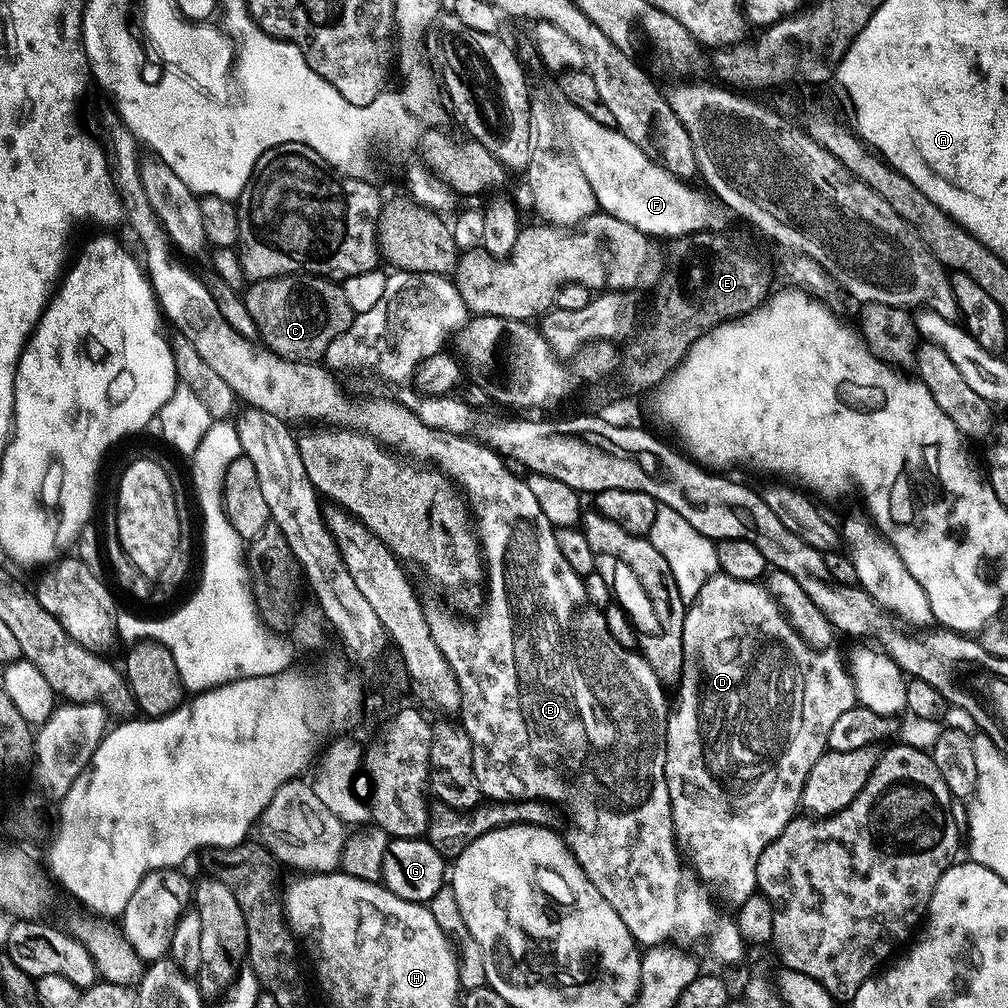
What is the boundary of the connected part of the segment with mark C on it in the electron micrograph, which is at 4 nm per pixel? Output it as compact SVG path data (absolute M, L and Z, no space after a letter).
M289 274L265 280L254 280L243 289L242 297L246 310L249 311L250 318L253 319L256 327L259 343L287 360L319 361L323 357L326 346L330 346L330 342L334 342L338 334L342 334L352 325L354 313L350 310L350 302L346 302L343 287L322 276Z

